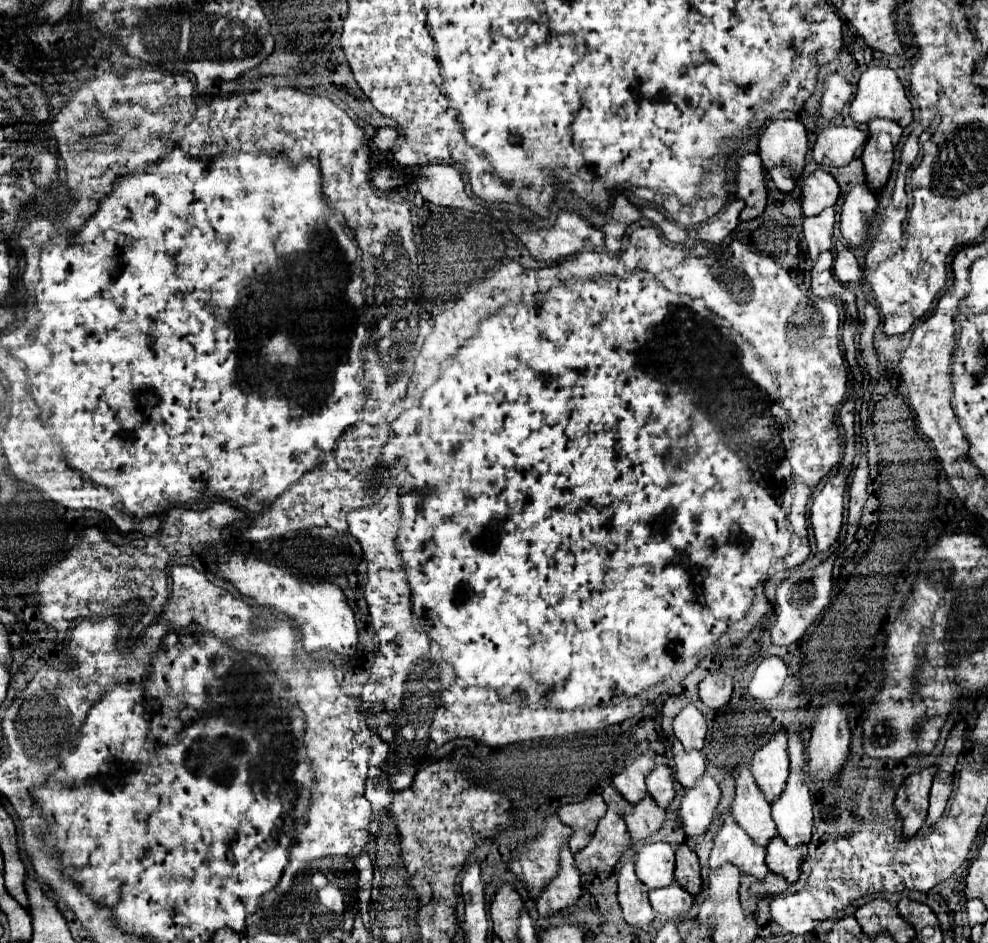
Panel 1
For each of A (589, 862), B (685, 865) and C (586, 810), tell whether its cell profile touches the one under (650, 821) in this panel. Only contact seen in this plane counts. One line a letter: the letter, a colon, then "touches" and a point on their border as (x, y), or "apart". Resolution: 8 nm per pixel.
A: touches (626, 822)
B: apart
C: apart

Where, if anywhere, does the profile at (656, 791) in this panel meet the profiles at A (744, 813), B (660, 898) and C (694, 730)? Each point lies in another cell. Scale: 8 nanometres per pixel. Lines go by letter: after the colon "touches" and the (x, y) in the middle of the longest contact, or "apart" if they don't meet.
A: apart
B: apart
C: apart

